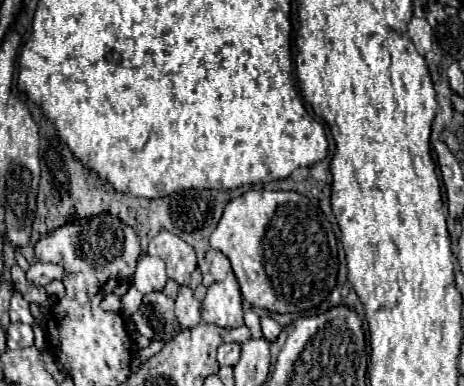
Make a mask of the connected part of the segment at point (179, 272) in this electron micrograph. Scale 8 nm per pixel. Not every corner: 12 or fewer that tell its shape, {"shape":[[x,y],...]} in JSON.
{"shape":[[160,231],[148,255],[160,257],[168,277],[184,285],[196,253],[184,239]]}

